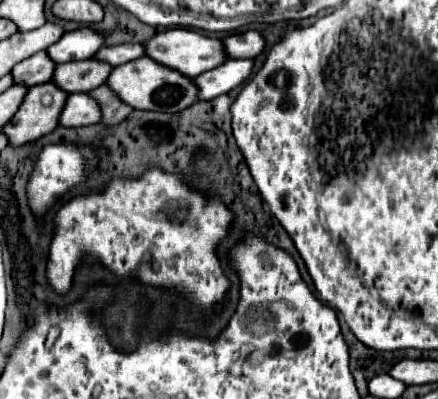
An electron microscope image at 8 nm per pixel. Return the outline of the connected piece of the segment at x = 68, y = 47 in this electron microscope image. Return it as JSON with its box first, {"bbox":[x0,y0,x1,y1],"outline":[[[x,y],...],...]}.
{"bbox":[47,27,103,63],"outline":[[[83,27],[65,33],[57,43],[47,47],[47,55],[55,63],[81,61],[81,59],[91,59],[101,45],[103,45],[103,37],[91,31],[89,27]]]}

